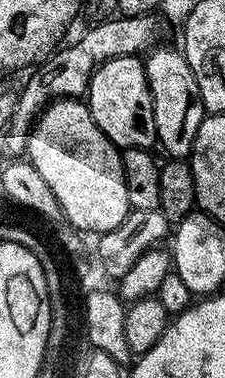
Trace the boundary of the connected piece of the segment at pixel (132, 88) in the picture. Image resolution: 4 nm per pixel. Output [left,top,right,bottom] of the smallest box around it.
[86,53,157,151]

